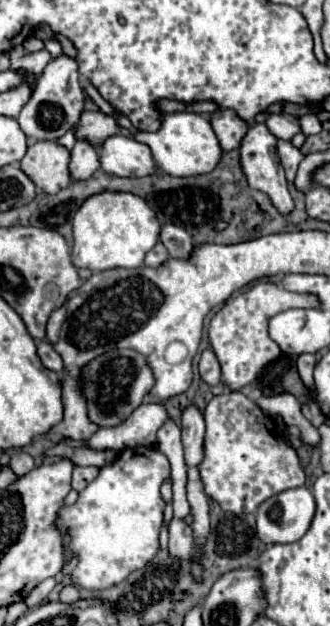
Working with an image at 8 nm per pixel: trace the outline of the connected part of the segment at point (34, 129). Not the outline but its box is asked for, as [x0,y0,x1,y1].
[17,55,85,141]

